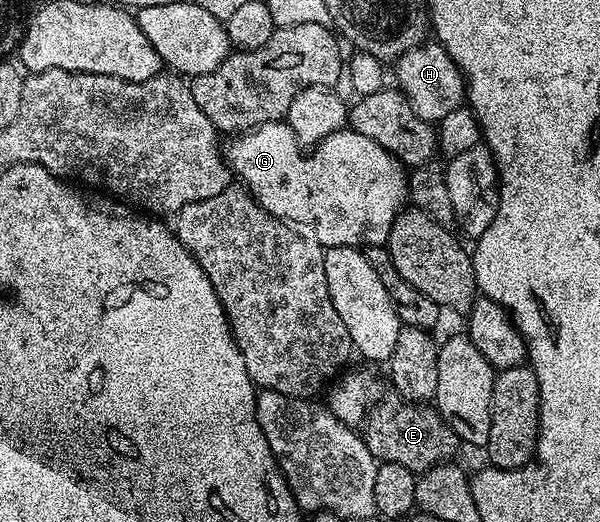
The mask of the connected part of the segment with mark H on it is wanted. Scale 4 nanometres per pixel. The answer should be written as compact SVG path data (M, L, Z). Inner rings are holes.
M431 40L403 54L394 63L398 89L409 100L413 112L421 120L438 124L449 112L465 102L465 76L459 65L451 59L449 52L438 42Z

